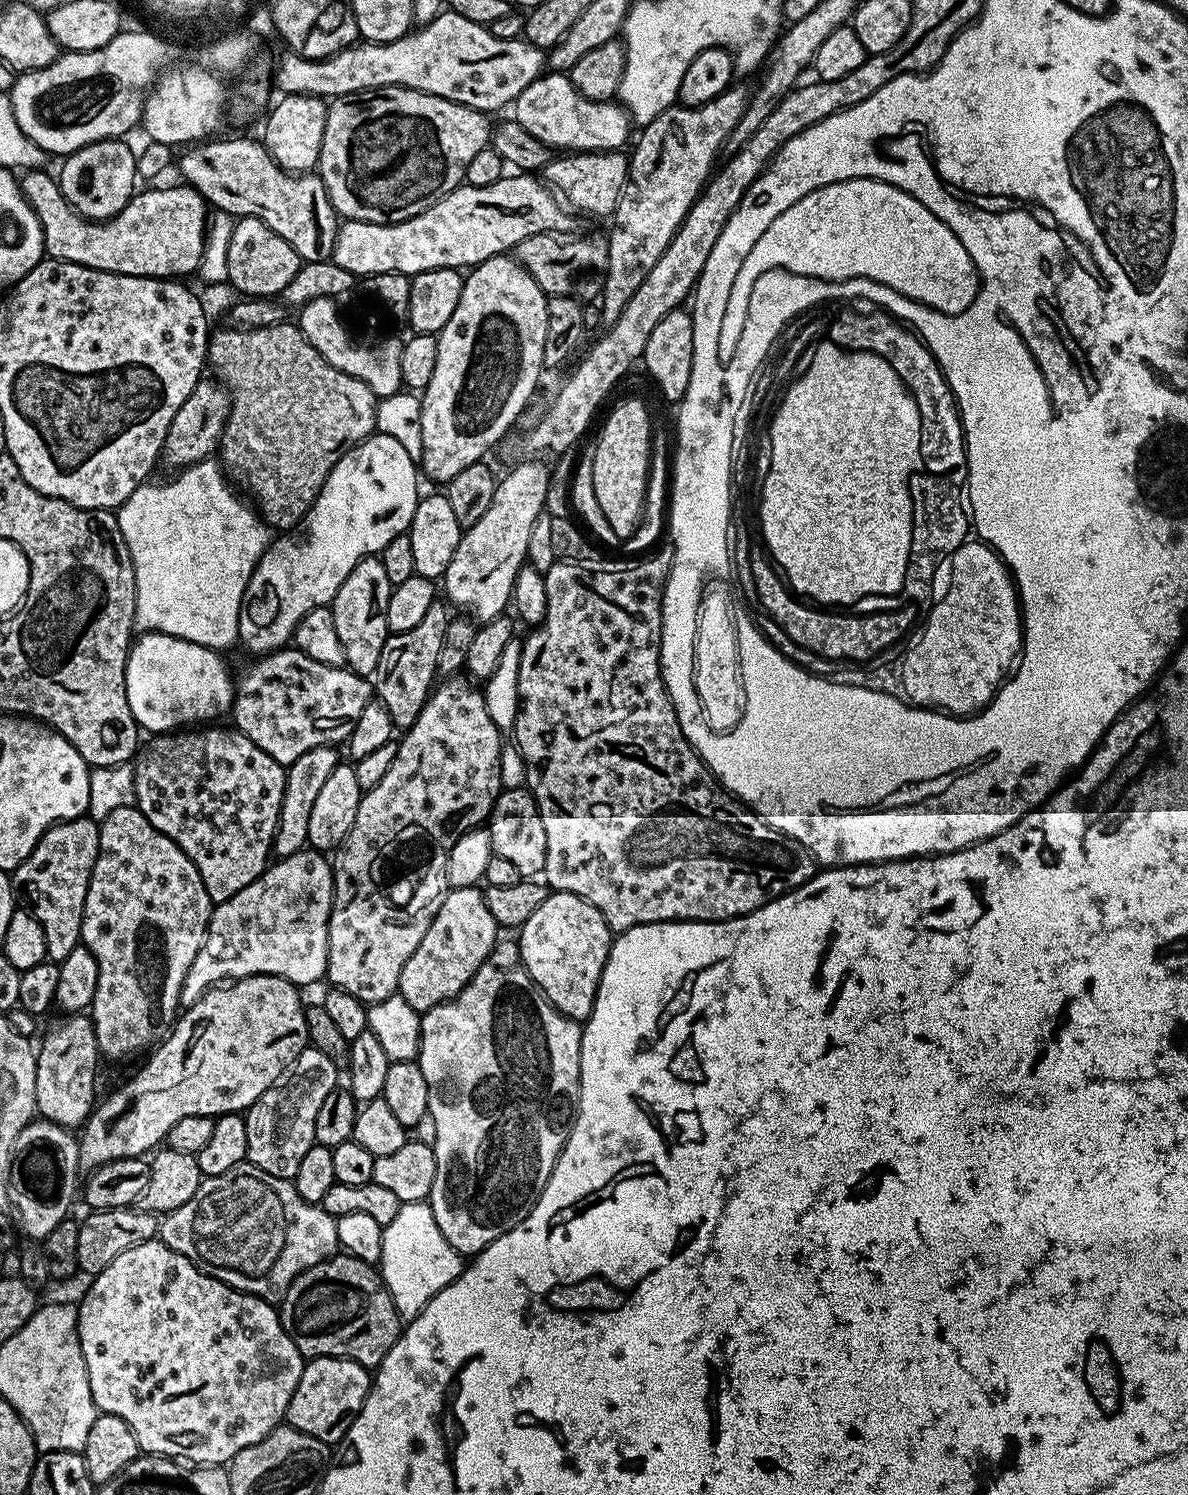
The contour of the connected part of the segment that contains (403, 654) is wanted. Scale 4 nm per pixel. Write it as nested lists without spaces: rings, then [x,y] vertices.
[[[443,603],[432,604],[418,626],[405,632],[391,633],[382,646],[382,658],[378,658],[374,673],[374,696],[379,704],[386,706],[397,729],[407,730],[414,726],[418,714],[422,714],[422,706],[428,701],[428,693],[434,687],[438,676],[438,649],[442,647],[442,638],[450,619],[450,612],[447,611],[449,609]]]

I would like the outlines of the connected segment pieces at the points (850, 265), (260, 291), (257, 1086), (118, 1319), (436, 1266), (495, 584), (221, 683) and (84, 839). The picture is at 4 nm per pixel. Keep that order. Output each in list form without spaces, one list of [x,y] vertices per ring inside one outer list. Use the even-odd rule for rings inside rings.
[[[870,178],[857,180],[834,180],[826,182],[820,188],[804,195],[789,210],[784,210],[778,218],[760,235],[742,266],[738,268],[734,285],[730,288],[729,301],[726,302],[725,316],[718,332],[720,360],[730,360],[730,354],[736,346],[736,338],[741,334],[742,322],[747,315],[748,294],[758,272],[766,270],[772,264],[782,264],[788,268],[810,272],[819,280],[849,280],[850,278],[872,278],[882,286],[890,286],[908,300],[917,300],[935,312],[945,312],[947,316],[956,316],[964,312],[980,292],[980,275],[976,273],[974,262],[955,236],[934,214],[930,214],[918,198],[906,194],[893,184]],[[866,252],[872,252],[872,269],[866,268]]]
[[[253,216],[237,219],[232,225],[230,250],[228,251],[228,278],[227,283],[248,298],[276,298],[283,293],[284,288],[298,274],[301,266],[300,255],[266,222]]]
[[[242,976],[223,986],[209,988],[198,1002],[187,1005],[167,1035],[155,1045],[153,1056],[121,1088],[114,1089],[93,1107],[78,1132],[79,1167],[91,1170],[118,1158],[143,1157],[159,1149],[182,1118],[243,1113],[283,1076],[302,1049],[309,1047],[304,1017],[306,1004],[300,1001],[300,992],[297,985],[281,976]]]
[[[159,1238],[147,1240],[130,1250],[126,1250],[122,1254],[118,1254],[118,1258],[114,1258],[114,1262],[110,1262],[110,1266],[106,1266],[106,1270],[102,1270],[97,1276],[91,1277],[90,1283],[92,1285],[89,1286],[88,1293],[84,1296],[84,1301],[78,1304],[76,1314],[76,1329],[78,1330],[78,1338],[82,1346],[82,1358],[86,1362],[86,1374],[90,1378],[90,1394],[96,1403],[97,1413],[114,1414],[118,1418],[122,1418],[122,1422],[126,1422],[126,1426],[130,1426],[130,1430],[134,1430],[134,1438],[138,1438],[138,1446],[141,1453],[179,1458],[181,1461],[191,1462],[196,1466],[224,1466],[227,1465],[229,1460],[234,1458],[234,1454],[246,1450],[246,1446],[254,1446],[258,1442],[262,1442],[262,1438],[266,1438],[266,1434],[270,1434],[276,1428],[281,1427],[286,1410],[290,1406],[290,1398],[294,1394],[294,1386],[298,1386],[298,1378],[302,1378],[302,1370],[306,1360],[305,1357],[301,1356],[298,1346],[294,1346],[294,1342],[286,1334],[284,1327],[280,1325],[280,1313],[269,1301],[262,1300],[259,1296],[252,1296],[249,1292],[239,1292],[236,1288],[229,1286],[229,1284],[224,1284],[222,1281],[215,1280],[214,1277],[206,1275],[199,1268],[192,1265],[190,1258],[170,1250],[170,1246],[166,1246],[163,1240]]]
[[[425,1201],[401,1203],[398,1214],[394,1214],[394,1222],[383,1225],[383,1230],[378,1271],[384,1278],[384,1287],[392,1295],[401,1317],[417,1316],[442,1289],[458,1279],[462,1257],[450,1242],[446,1242],[442,1230],[438,1230],[432,1208]]]
[[[524,459],[528,460],[499,477],[490,510],[486,510],[474,526],[463,529],[458,550],[454,550],[454,558],[450,558],[442,577],[442,592],[448,595],[447,603],[453,609],[461,608],[465,617],[480,624],[488,624],[505,615],[518,570],[524,567],[528,558],[530,530],[534,530],[534,522],[545,511],[548,468],[540,461],[543,459]]]
[[[144,632],[135,637],[132,647],[128,649],[126,662],[126,698],[130,702],[130,710],[137,725],[145,733],[163,734],[185,726],[196,726],[201,722],[212,722],[215,721],[212,720],[215,716],[220,716],[223,712],[225,715],[231,709],[234,676],[228,673],[223,658],[216,652],[219,651],[161,632]]]
[[[88,819],[66,820],[47,828],[31,854],[11,873],[15,903],[23,911],[38,918],[42,934],[46,934],[46,954],[48,960],[52,962],[64,960],[70,954],[70,950],[79,948],[82,944],[80,931],[86,906],[86,890],[92,877],[96,855],[100,853],[100,824]]]

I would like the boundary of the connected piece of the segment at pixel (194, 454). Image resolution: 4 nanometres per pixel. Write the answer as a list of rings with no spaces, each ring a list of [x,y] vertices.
[[[201,378],[194,390],[190,390],[186,402],[178,406],[174,422],[170,422],[170,430],[164,439],[163,463],[168,463],[172,470],[179,470],[209,459],[219,449],[220,435],[224,433],[231,405],[228,390],[223,384],[212,378]]]

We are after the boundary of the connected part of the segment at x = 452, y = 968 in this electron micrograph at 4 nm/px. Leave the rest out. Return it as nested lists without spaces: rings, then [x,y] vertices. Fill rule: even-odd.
[[[479,887],[453,888],[439,901],[434,915],[430,920],[430,930],[426,930],[426,938],[418,942],[418,950],[414,950],[412,957],[402,966],[398,994],[414,1006],[418,1013],[429,1012],[436,1004],[450,1000],[460,993],[470,982],[470,978],[486,962],[498,939],[498,926],[494,922],[494,914],[486,907],[484,893]]]

